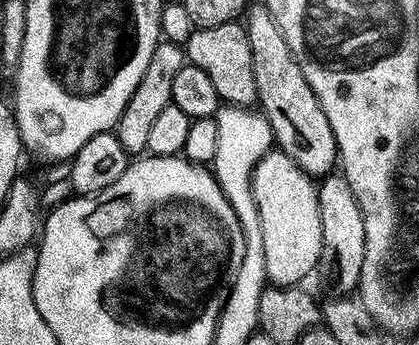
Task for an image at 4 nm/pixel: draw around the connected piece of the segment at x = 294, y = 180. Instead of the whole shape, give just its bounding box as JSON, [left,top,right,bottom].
[252,150,325,286]

